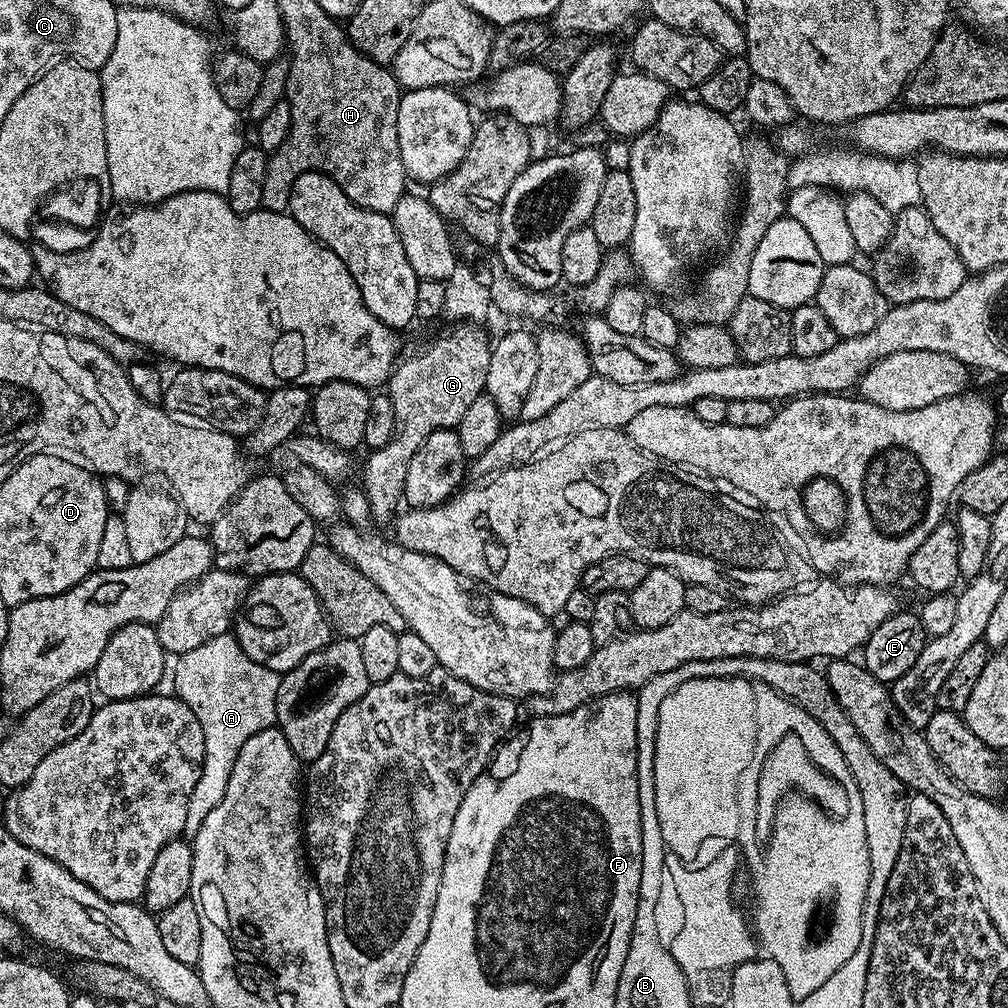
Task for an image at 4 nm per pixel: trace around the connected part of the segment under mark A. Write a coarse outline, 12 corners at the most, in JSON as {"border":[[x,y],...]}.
{"border":[[232,634],[179,653],[174,694],[206,738],[183,835],[222,802],[238,750],[276,724],[282,676]]}

